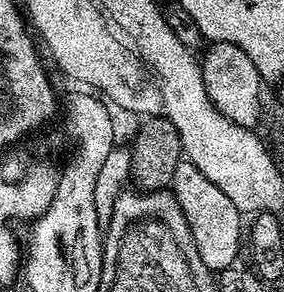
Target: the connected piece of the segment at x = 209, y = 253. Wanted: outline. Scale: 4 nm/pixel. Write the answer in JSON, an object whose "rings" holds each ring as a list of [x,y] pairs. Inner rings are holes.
{"rings":[[[187,160],[178,164],[177,171],[173,174],[171,190],[177,195],[182,207],[190,210],[191,236],[203,264],[207,264],[207,268],[214,272],[226,270],[227,267],[234,265],[238,261],[237,253],[241,250],[241,221],[243,221],[241,210],[235,208],[235,204],[227,200],[227,195],[219,192],[219,188],[215,188],[215,184],[211,184],[211,180],[207,180],[207,176],[200,174],[195,164]]]}

